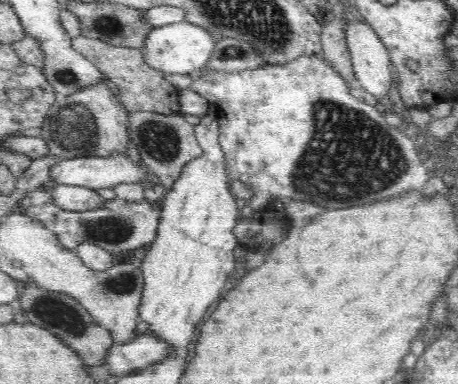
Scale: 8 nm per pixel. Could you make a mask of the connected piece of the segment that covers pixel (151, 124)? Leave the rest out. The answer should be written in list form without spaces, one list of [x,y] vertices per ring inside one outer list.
[[[127,111],[127,116],[129,117],[129,135],[138,149],[143,165],[149,169],[155,179],[160,177],[160,180],[156,181],[162,181],[166,187],[172,187],[187,161],[202,155],[202,148],[194,133],[195,125],[188,124],[182,114]]]

